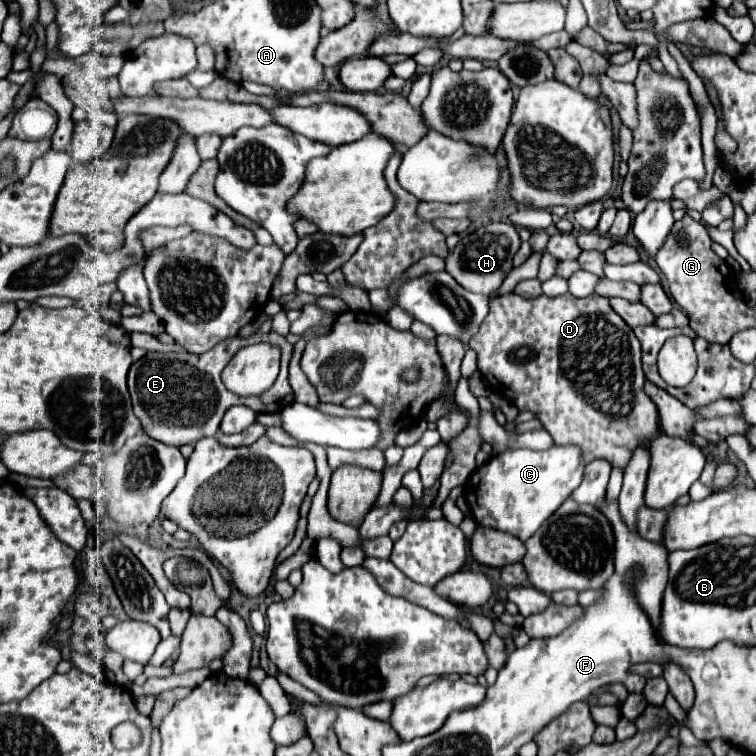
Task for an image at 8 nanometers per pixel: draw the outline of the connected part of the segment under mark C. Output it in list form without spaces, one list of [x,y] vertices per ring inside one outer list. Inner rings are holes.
[[[558,446],[550,450],[508,450],[484,462],[468,480],[466,494],[472,516],[478,524],[508,532],[526,542],[572,494],[582,482],[584,464],[576,446]]]

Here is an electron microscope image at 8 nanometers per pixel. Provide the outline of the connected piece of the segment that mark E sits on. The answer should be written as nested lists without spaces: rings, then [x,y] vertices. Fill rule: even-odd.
[[[276,332],[254,334],[250,338],[232,336],[232,338],[218,342],[212,350],[204,354],[148,352],[144,358],[134,362],[128,372],[128,390],[132,396],[134,414],[138,416],[142,430],[150,434],[150,438],[166,442],[170,446],[184,446],[184,444],[196,444],[204,436],[216,436],[224,412],[234,404],[246,404],[258,414],[280,412],[284,406],[294,402],[294,392],[288,384],[288,364],[290,364],[292,352],[294,352],[294,344],[290,344],[284,336]],[[256,342],[270,342],[270,344],[280,346],[284,352],[284,364],[280,368],[280,374],[274,386],[268,392],[254,396],[254,398],[238,398],[236,394],[230,394],[224,388],[220,380],[220,372],[230,362],[234,352]]]

